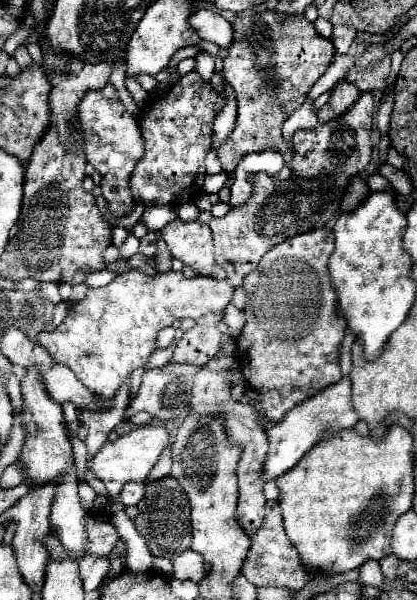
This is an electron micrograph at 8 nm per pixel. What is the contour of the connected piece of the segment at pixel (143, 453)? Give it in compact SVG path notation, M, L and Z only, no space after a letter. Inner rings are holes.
M144 425L144 427L136 427L132 429L128 435L120 437L116 443L106 443L98 455L92 461L92 471L94 475L106 485L106 491L110 495L112 501L116 501L120 497L122 487L128 481L140 481L144 483L144 479L148 477L150 469L156 465L156 461L160 459L162 451L170 447L170 433L166 427L158 427L158 425Z

